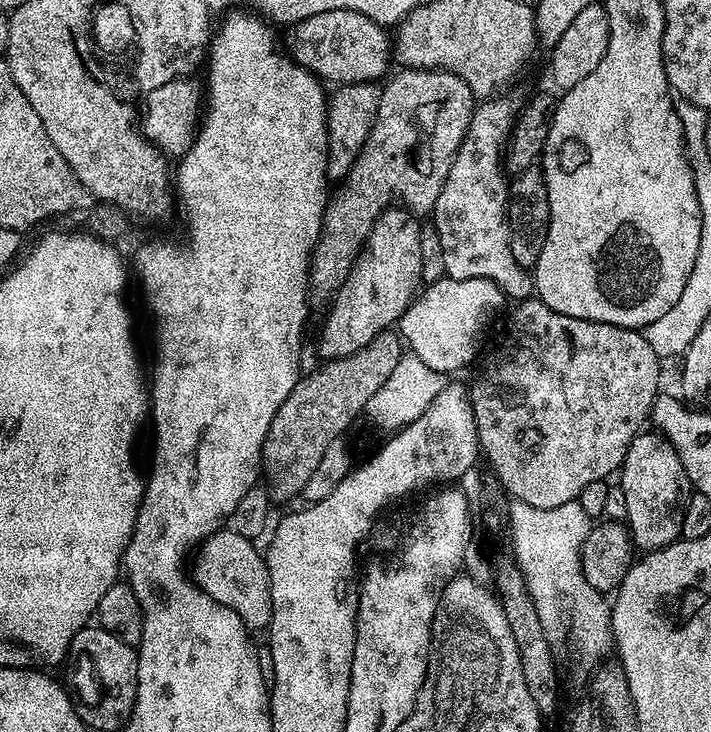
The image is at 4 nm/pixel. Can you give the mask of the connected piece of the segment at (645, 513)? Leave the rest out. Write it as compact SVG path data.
M641 431L634 442L630 442L630 450L618 473L618 488L626 496L627 531L633 545L644 554L657 552L681 539L686 507L684 488L689 487L688 475L671 442L662 434L648 431Z

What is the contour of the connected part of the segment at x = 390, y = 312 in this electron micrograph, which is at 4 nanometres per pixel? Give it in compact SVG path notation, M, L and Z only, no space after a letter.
M390 206L374 222L372 233L360 249L354 266L346 282L337 290L324 320L324 329L320 332L320 360L327 362L361 352L367 344L374 342L379 332L387 332L408 310L418 289L421 287L420 275L424 272L424 244L420 241L420 224L407 207Z

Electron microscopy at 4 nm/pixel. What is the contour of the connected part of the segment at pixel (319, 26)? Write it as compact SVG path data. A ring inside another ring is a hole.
M326 10L322 14L307 16L287 29L287 55L321 81L333 80L333 85L371 84L390 63L390 36L370 18L352 10Z

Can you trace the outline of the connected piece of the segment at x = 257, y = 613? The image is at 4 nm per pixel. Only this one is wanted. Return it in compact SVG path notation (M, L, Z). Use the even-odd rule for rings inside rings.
M221 530L209 536L200 545L196 556L195 583L210 598L234 610L249 630L267 629L272 622L272 595L265 557L251 540L230 530Z

